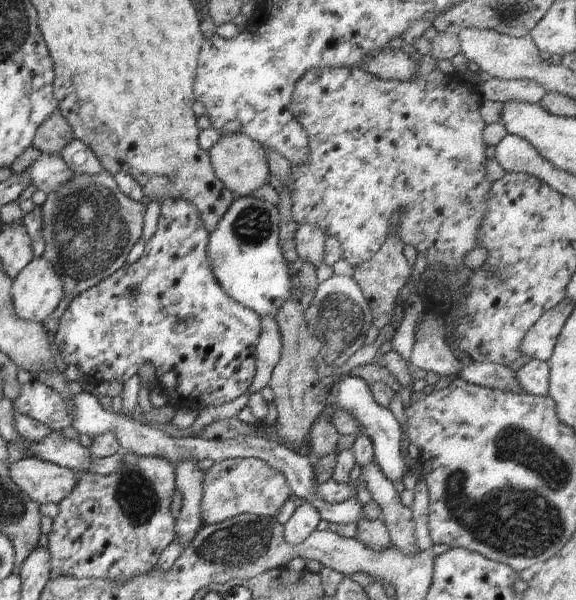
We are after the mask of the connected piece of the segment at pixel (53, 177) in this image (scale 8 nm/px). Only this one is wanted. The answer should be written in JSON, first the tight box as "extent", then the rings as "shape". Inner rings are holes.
{"extent":[28,153,76,195],"shape":[[[42,153],[29,166],[28,172],[32,184],[47,195],[70,182],[76,174],[59,154],[48,153]]]}

